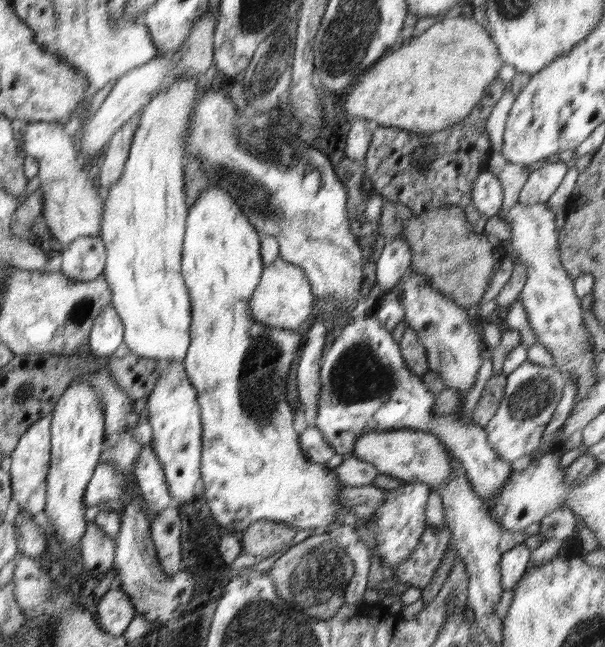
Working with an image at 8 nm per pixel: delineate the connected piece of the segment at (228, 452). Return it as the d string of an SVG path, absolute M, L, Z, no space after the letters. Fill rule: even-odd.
M209 186L198 197L198 200L189 208L185 222L184 246L181 252L181 274L187 286L190 302L192 305L192 320L190 325L190 344L186 356L182 360L186 376L197 390L198 404L201 412L201 494L208 502L212 516L219 526L224 528L228 534L240 534L244 529L260 520L284 523L288 527L296 527L298 530L316 528L315 532L327 530L330 524L337 520L336 515L342 509L338 504L338 491L345 486L338 482L338 476L334 476L334 470L327 469L324 465L307 459L303 455L300 446L299 433L294 429L294 413L286 399L286 378L288 371L295 367L300 355L302 342L304 341L302 331L291 331L280 327L271 327L264 323L255 321L249 311L249 298L255 293L260 276L263 271L263 260L261 259L261 238L256 229L249 224L248 219L242 214L239 204L219 186Z

